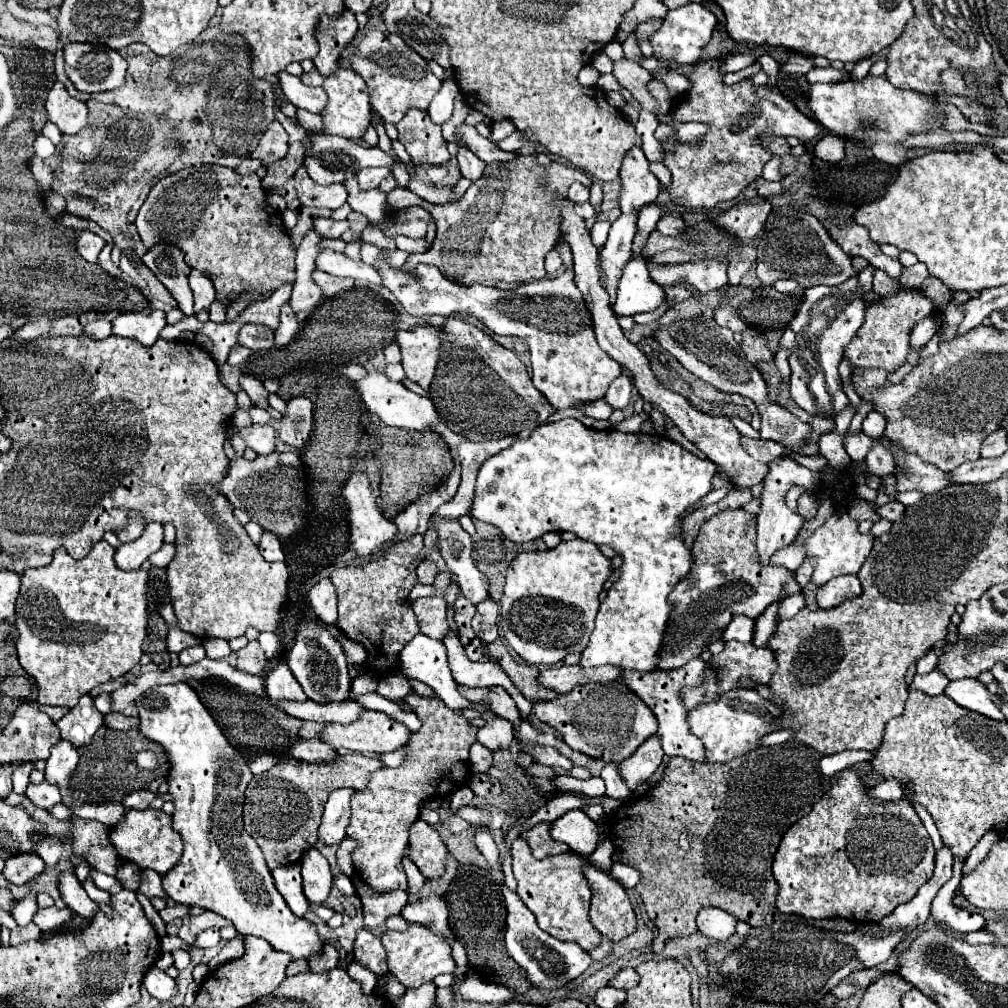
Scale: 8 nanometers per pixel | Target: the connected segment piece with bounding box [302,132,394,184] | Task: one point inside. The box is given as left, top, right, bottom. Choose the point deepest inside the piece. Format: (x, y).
(330, 159)

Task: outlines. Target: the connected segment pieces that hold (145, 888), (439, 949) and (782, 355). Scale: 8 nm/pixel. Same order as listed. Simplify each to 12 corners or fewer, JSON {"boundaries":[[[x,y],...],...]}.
{"boundaries":[[[142,872],[138,892],[146,898],[160,896],[166,906],[178,906],[166,896],[160,874]],[[420,924],[388,930],[390,974],[408,990],[453,974],[450,944]],[[778,346],[774,364],[784,382],[790,378],[788,350]]]}

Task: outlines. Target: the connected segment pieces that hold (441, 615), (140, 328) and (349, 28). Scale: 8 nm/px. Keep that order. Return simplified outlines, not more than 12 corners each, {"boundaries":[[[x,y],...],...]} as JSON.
{"boundaries":[[[440,572],[434,596],[412,604],[420,632],[442,640],[450,630],[444,590],[450,574]],[[162,310],[124,312],[112,320],[116,336],[152,346],[166,326]],[[350,10],[340,18],[320,18],[318,54],[320,74],[338,68],[338,56],[354,38],[358,22]]]}

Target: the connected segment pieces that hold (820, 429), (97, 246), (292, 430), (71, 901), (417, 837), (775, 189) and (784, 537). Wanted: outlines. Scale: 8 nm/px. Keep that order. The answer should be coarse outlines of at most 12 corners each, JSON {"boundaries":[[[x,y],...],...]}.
{"boundaries":[[[822,416],[812,418],[812,436],[810,442],[818,442],[818,438],[834,428],[830,418]],[[88,230],[78,232],[78,252],[84,260],[96,262],[106,246]],[[292,398],[280,440],[302,450],[312,432],[312,402]],[[74,872],[58,874],[62,900],[92,920],[98,904],[88,898]],[[416,820],[410,860],[424,878],[444,874],[448,848],[440,834]],[[756,178],[756,191],[769,198],[781,193],[779,181]],[[791,458],[770,462],[760,494],[758,556],[768,564],[804,524],[788,490],[814,492],[820,473]]]}

